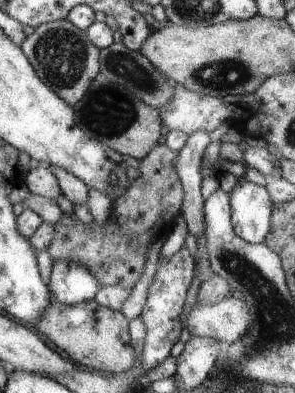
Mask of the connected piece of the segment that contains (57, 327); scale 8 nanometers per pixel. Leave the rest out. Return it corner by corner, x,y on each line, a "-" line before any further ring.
94,299
64,305
53,300
41,319
37,321
20,321
23,327
31,327
50,345
60,351
83,369
110,373
111,375
129,371
137,357
131,345
130,321
123,312
111,311
99,305

